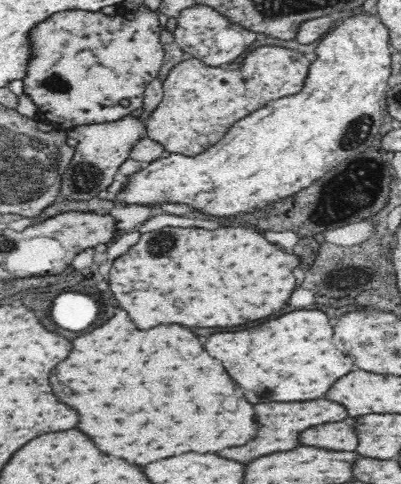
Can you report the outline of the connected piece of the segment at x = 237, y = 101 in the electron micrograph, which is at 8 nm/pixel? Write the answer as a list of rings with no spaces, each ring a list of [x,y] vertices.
[[[192,56],[173,66],[166,82],[162,82],[164,94],[160,104],[144,120],[148,138],[160,142],[170,154],[192,156],[216,144],[234,122],[248,116],[252,108],[258,108],[252,92],[244,88],[240,78],[234,76],[238,76],[234,70],[212,68]]]

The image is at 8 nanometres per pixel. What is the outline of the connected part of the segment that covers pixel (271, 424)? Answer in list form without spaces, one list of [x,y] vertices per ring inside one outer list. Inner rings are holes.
[[[332,400],[268,402],[268,404],[256,404],[254,410],[256,410],[256,422],[258,422],[258,436],[250,444],[228,448],[228,450],[220,452],[222,458],[232,458],[232,460],[250,464],[254,458],[296,448],[298,446],[298,436],[306,428],[312,428],[312,426],[318,426],[318,424],[326,424],[326,422],[338,422],[338,420],[344,420],[346,418],[344,406],[340,406],[340,404],[332,402]]]

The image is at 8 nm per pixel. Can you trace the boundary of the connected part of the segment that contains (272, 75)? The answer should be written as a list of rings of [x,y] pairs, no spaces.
[[[260,46],[246,56],[246,82],[252,82],[252,68],[260,68],[260,80],[272,84],[280,80],[280,94],[276,98],[298,94],[308,76],[310,60],[288,48]]]

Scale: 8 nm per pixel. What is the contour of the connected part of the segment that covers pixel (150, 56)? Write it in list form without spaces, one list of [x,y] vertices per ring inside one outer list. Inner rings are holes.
[[[142,5],[138,10],[125,8],[113,16],[101,11],[69,10],[54,13],[31,30],[31,57],[27,64],[23,92],[38,107],[39,118],[67,132],[77,126],[102,124],[124,118],[143,105],[143,94],[163,63],[164,51],[160,30],[163,17]]]

